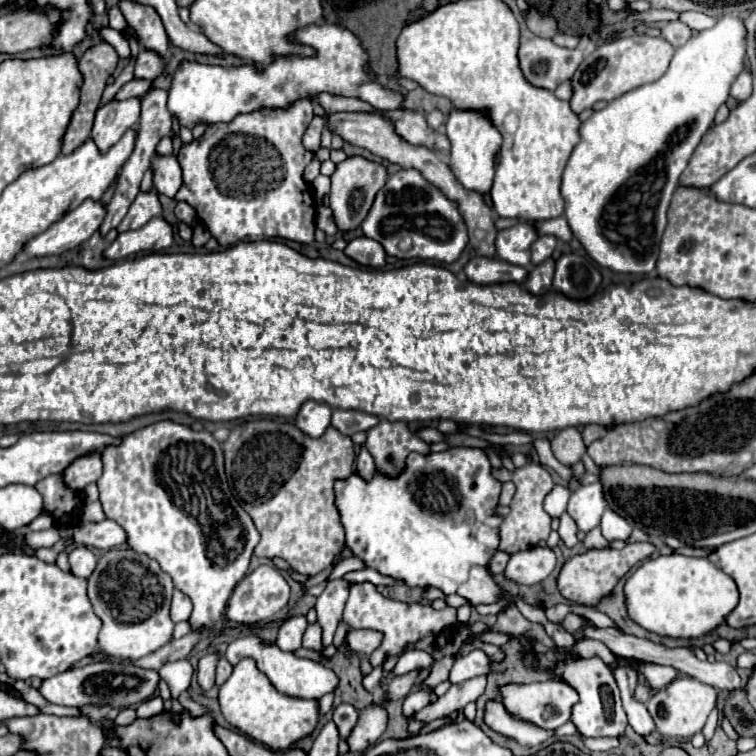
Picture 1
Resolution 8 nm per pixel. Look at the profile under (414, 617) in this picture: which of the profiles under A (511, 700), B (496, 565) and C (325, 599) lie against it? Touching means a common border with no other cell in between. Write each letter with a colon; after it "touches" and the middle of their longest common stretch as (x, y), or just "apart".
A: apart
B: apart
C: touches (345, 603)

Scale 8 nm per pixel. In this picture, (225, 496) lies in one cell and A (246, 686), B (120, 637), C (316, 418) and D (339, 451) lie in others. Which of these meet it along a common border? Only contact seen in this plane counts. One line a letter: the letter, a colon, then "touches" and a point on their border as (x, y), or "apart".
A: apart
B: touches (155, 560)
C: apart
D: touches (238, 501)

